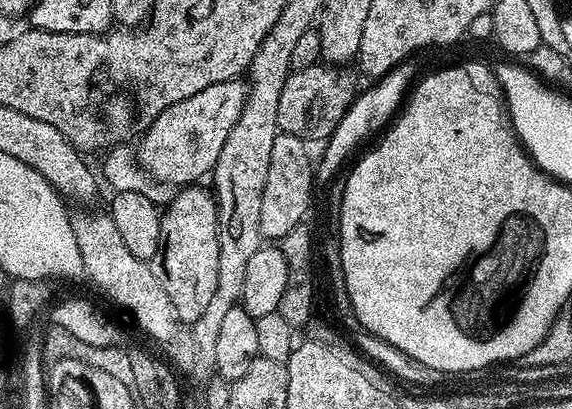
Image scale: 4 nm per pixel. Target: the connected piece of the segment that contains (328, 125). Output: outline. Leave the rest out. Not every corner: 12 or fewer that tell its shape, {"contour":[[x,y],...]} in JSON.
{"contour":[[346,67],[291,71],[279,130],[311,142],[336,131],[356,96]]}

